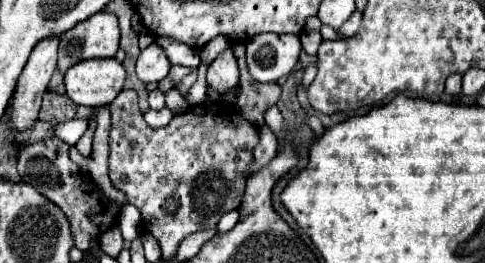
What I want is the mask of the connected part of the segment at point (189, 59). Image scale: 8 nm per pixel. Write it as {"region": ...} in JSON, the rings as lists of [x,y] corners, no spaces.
{"region":[[[157,37],[155,41],[159,47],[165,49],[167,57],[171,57],[173,65],[185,65],[191,69],[199,67],[199,51],[197,49],[191,49],[175,39],[169,39],[169,37]]]}

